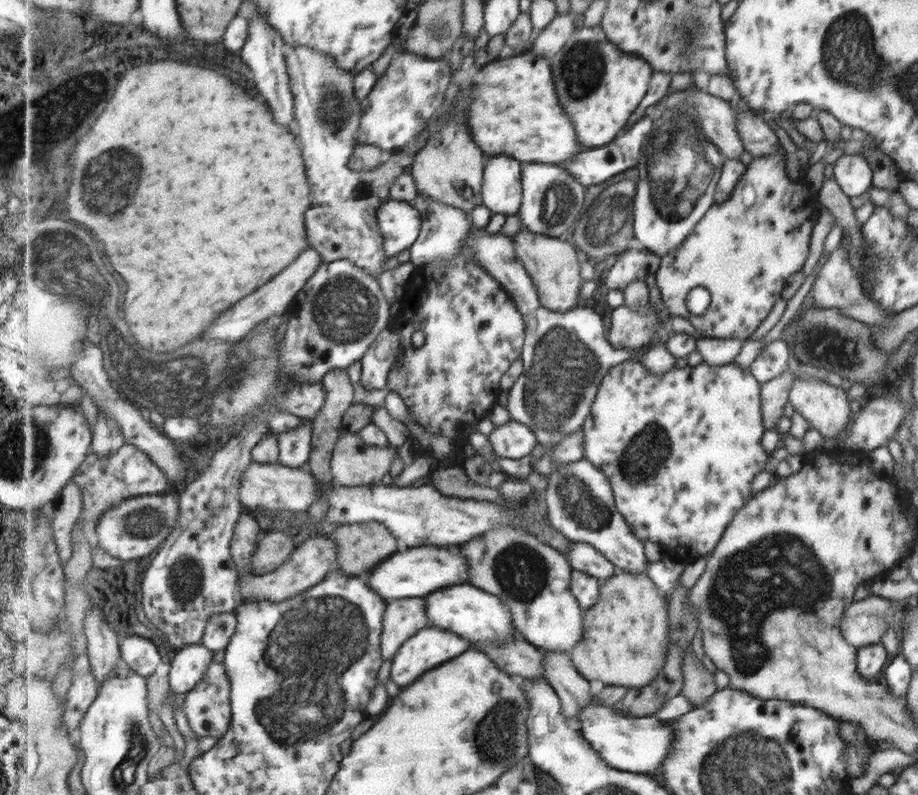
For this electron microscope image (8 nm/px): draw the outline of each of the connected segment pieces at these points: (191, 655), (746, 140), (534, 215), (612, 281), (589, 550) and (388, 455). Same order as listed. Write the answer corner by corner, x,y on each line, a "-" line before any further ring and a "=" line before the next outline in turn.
202,642
179,649
169,671
169,682
174,692
191,692
206,677
212,662
213,651
=
750,111
738,112
736,126
745,151
751,157
775,154
778,150
777,137
761,116
=
528,163
522,169
523,200
517,215
530,232
567,238
587,206
585,188
567,169
556,164
=
645,248
626,249
617,256
616,263
609,268
604,284
610,289
625,289
633,281
656,274
662,257
=
574,542
566,556
574,570
585,572
602,582
611,579
618,572
616,565
588,542
=
344,433
331,458
334,484
338,486
375,485
389,474
399,448
371,447
355,433

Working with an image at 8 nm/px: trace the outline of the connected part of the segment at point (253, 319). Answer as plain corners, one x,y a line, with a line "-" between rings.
309,248
304,251
299,260
295,260
287,270
283,270
283,274
279,274
279,278
271,280
267,286
263,286
263,290
257,290
255,294
243,298
243,302
237,302
231,310
227,310
227,314
223,314
223,318
219,318
219,322
215,322
215,326
211,326
211,330
207,330
203,338
238,341
267,320
285,318
297,293
309,282
323,262
325,260
317,249

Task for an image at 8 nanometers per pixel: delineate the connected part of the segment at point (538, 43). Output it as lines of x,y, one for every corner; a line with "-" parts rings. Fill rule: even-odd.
558,15
535,39
531,50
539,56
553,59
560,56
563,48
577,30
574,15

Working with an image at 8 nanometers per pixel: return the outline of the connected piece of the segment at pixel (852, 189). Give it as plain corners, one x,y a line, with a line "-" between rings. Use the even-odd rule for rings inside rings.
843,154
832,163
833,179
849,198
873,186
873,167
861,154

